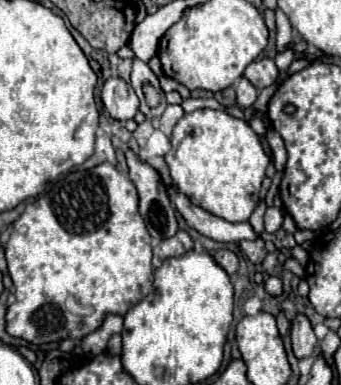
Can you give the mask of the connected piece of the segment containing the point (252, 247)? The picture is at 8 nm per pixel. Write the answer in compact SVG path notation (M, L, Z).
M258 237L254 241L240 241L240 249L246 253L246 257L252 263L262 263L266 257L266 247L264 247L262 237Z

